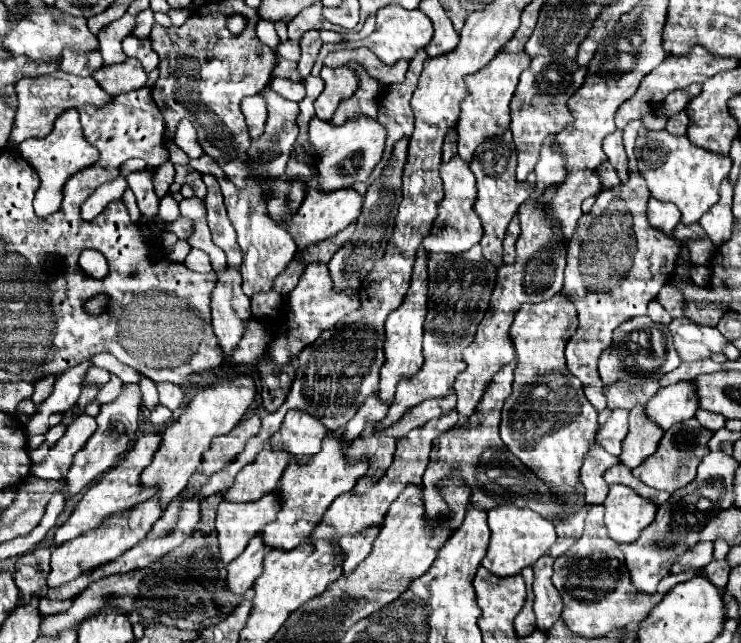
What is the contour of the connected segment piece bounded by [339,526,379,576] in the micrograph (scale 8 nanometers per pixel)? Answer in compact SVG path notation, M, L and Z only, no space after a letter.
M379 526L359 534L359 536L343 536L339 540L339 546L343 550L343 576L349 576L355 566L369 554L371 546L373 546L373 538L377 536Z

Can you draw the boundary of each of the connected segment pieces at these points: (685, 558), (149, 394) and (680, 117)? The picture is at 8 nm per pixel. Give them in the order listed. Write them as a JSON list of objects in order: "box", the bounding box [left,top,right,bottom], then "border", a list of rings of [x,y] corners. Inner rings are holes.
[{"box":[673,542,713,574],"border":[[[699,542],[697,546],[689,548],[675,564],[673,564],[673,574],[679,572],[689,572],[689,570],[701,570],[713,560],[713,542]]]},{"box":[139,376,159,412],"border":[[[141,376],[141,380],[139,380],[139,388],[141,388],[141,394],[143,394],[143,406],[145,406],[149,412],[155,410],[155,406],[159,404],[155,384],[153,384],[149,378]]]},{"box":[663,112,687,134],"border":[[[679,112],[679,114],[667,118],[667,124],[663,130],[669,134],[685,134],[685,122],[687,122],[685,112]]]}]

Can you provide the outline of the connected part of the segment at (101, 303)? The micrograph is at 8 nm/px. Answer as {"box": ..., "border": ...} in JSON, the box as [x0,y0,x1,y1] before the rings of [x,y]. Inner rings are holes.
{"box":[85,294,109,316],"border":[[[97,294],[97,296],[91,298],[89,302],[85,302],[85,310],[87,310],[89,314],[93,314],[93,316],[103,314],[103,312],[107,310],[107,306],[109,306],[109,298],[107,298],[105,294]]]}

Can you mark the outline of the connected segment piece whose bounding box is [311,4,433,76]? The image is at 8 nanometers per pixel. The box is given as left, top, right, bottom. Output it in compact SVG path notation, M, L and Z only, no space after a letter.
M383 6L381 10L377 10L377 28L371 36L362 40L338 44L323 44L318 54L317 60L311 70L311 75L318 76L324 65L324 60L332 52L334 46L365 46L369 50L373 50L385 64L395 64L397 60L413 60L419 48L425 48L429 44L433 36L433 24L431 20L421 12L421 10L405 10L401 6Z

